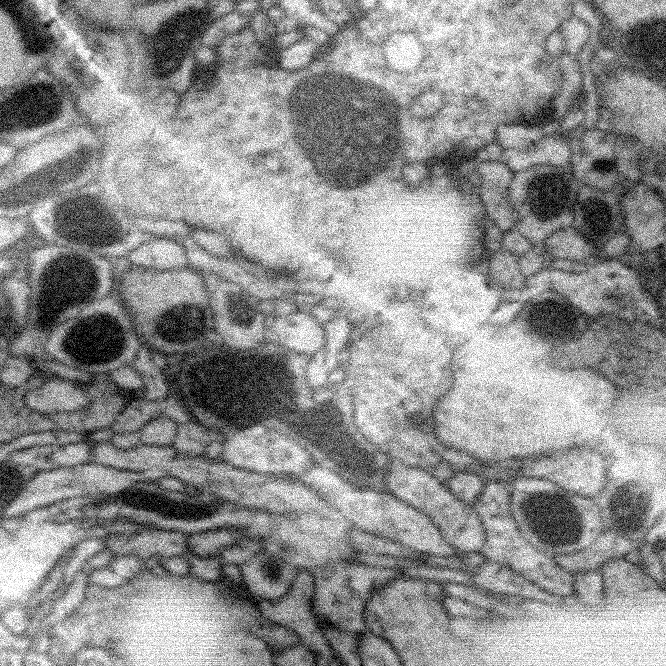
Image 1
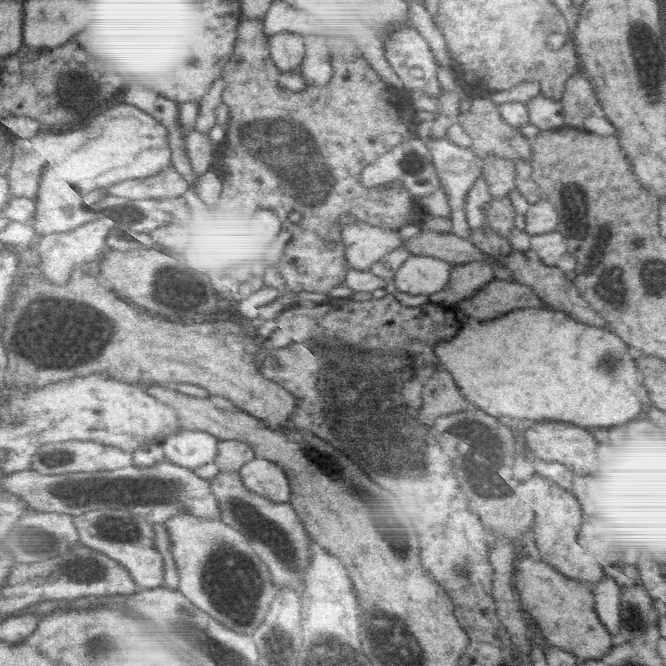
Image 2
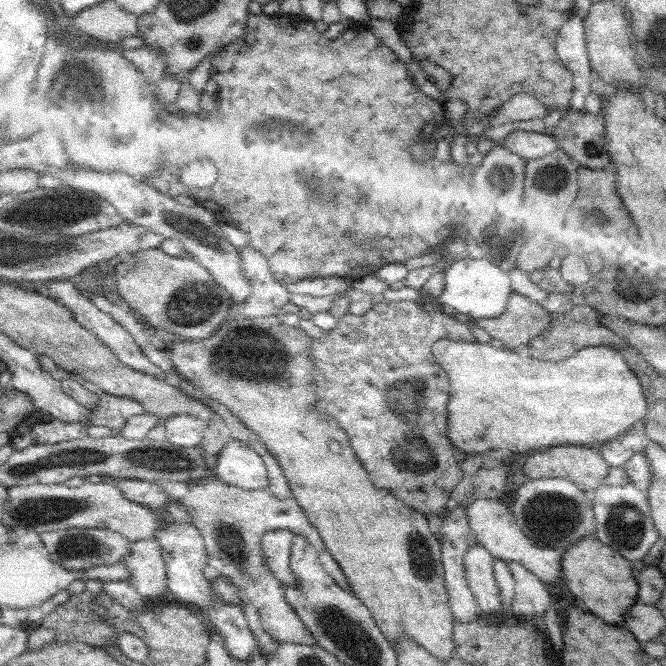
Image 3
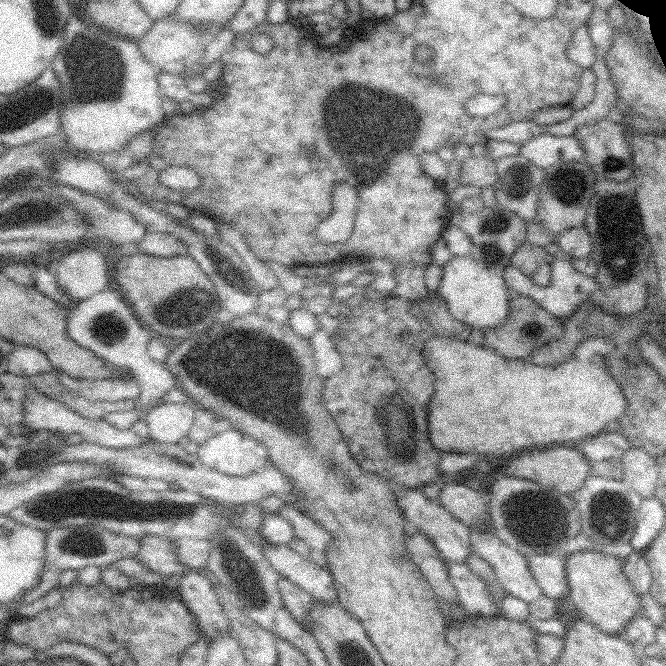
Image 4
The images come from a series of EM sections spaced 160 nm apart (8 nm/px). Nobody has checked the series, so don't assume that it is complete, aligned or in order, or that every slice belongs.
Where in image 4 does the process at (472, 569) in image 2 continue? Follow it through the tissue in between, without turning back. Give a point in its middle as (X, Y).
(380, 397)

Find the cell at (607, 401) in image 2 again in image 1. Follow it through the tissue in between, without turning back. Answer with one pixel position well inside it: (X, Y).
(501, 408)

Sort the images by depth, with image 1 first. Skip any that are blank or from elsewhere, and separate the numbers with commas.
1, 4, 3, 2

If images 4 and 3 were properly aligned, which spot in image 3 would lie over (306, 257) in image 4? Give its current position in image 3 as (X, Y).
(317, 260)

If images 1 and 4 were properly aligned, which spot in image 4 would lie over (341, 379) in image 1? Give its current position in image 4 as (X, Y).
(351, 366)

